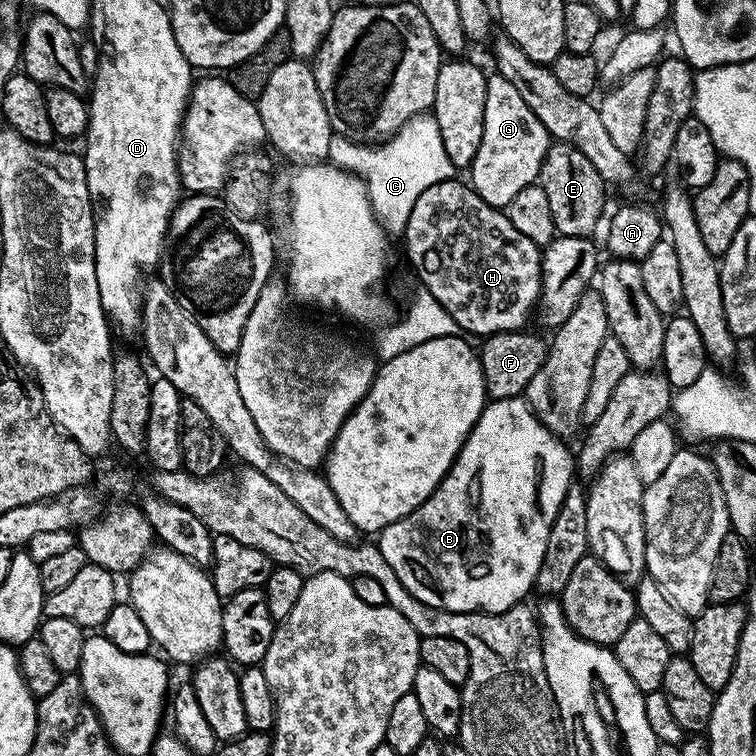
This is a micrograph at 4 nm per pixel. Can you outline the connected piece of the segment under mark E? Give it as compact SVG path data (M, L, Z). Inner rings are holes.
M552 142L548 145L548 153L540 167L538 183L542 190L546 190L546 199L550 202L550 214L554 214L554 226L557 233L562 236L587 236L593 235L596 223L605 215L604 179L590 166L590 158L582 154L569 144ZM604 212L604 213L603 213Z

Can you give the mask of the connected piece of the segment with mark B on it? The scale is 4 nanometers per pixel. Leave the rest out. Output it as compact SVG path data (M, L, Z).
M519 396L506 398L505 400L493 400L485 403L484 409L480 411L480 416L476 420L476 425L472 428L472 433L464 440L460 453L456 456L456 461L452 468L444 475L440 485L404 520L394 522L386 526L384 531L379 533L378 547L380 553L386 558L390 570L398 574L402 586L418 602L426 602L426 606L444 608L447 612L505 612L513 608L515 604L521 603L525 599L524 595L533 591L538 566L542 566L542 554L546 554L546 538L550 538L550 526L554 526L554 518L558 514L558 506L562 506L562 498L566 498L566 490L574 482L574 456L568 453L568 448L561 437L556 436L532 413L527 399Z

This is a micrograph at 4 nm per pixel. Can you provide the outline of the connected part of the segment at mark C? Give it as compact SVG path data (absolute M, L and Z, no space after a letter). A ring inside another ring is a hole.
M432 114L410 118L410 122L403 124L383 142L357 142L334 134L330 138L328 160L364 181L376 218L389 234L403 233L410 210L414 210L414 202L418 202L422 190L430 190L430 186L454 176L450 158L446 158L446 150L442 146L438 122Z

